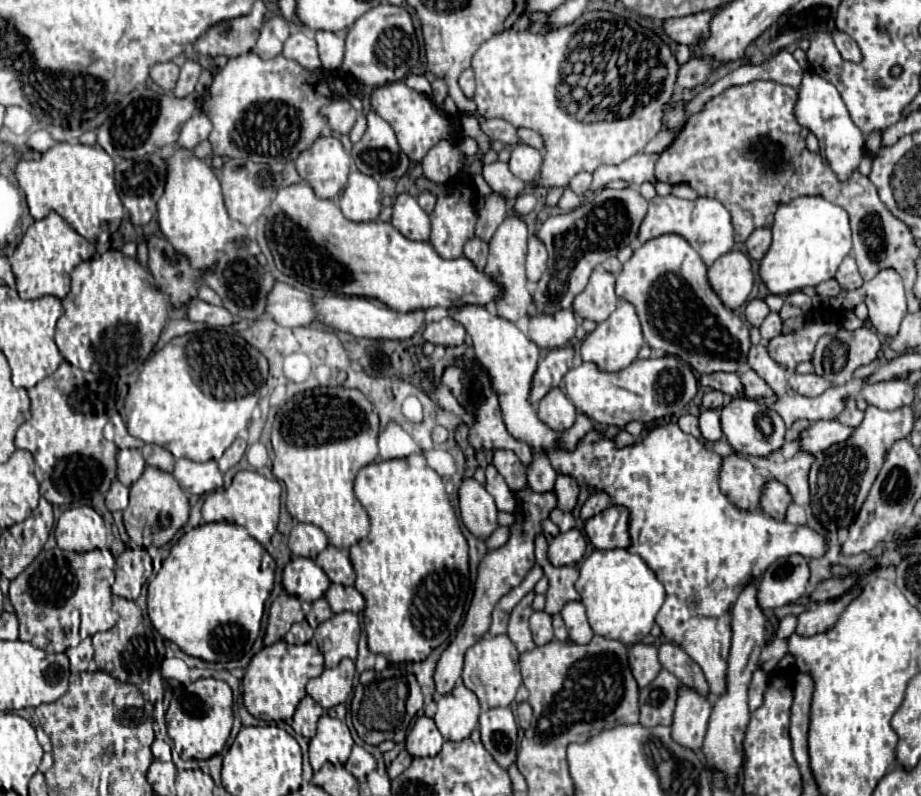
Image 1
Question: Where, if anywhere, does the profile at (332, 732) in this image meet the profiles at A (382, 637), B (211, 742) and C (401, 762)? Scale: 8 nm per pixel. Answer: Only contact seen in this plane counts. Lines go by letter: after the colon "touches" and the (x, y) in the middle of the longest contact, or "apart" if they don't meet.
A: apart
B: apart
C: apart

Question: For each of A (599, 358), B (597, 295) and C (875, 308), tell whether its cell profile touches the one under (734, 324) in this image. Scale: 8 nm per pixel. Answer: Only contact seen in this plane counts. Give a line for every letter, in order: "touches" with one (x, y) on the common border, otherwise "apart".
A: touches (637, 316)
B: touches (615, 289)
C: apart

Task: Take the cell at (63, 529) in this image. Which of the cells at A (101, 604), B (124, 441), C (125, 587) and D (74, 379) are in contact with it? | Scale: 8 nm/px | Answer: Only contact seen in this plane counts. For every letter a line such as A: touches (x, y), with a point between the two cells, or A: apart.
A: touches (96, 534)
B: apart
C: apart
D: touches (87, 504)

